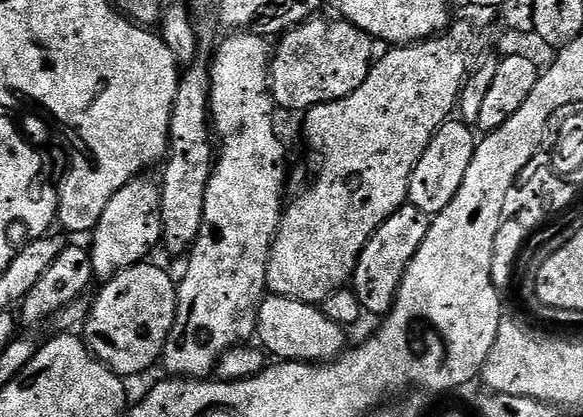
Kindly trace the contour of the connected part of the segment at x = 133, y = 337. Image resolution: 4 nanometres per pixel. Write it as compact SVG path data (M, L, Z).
M153 263L131 265L103 286L91 302L82 337L92 356L125 379L144 373L161 360L168 332L176 318L177 282Z

